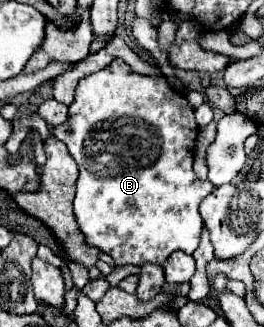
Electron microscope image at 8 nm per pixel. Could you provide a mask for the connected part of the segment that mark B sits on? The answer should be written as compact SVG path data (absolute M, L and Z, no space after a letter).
M115 59L111 61L105 69L85 77L79 81L77 91L75 91L75 101L69 107L69 117L63 125L55 127L53 133L57 131L59 141L63 141L69 147L69 155L75 159L75 163L79 165L79 181L77 181L77 195L75 195L75 219L77 219L77 227L79 231L85 235L85 243L89 247L99 249L101 253L107 253L113 257L115 265L145 265L145 263L157 263L161 265L173 251L183 251L187 255L191 255L197 247L199 247L199 239L201 239L201 231L203 231L203 219L199 215L199 203L213 191L213 185L209 181L201 181L195 171L193 171L193 147L195 147L195 139L197 139L197 123L195 123L195 115L193 109L187 101L185 95L181 95L179 91L175 91L161 75L159 77L149 77L149 75L139 75L133 73L131 67L123 61L123 59Z

